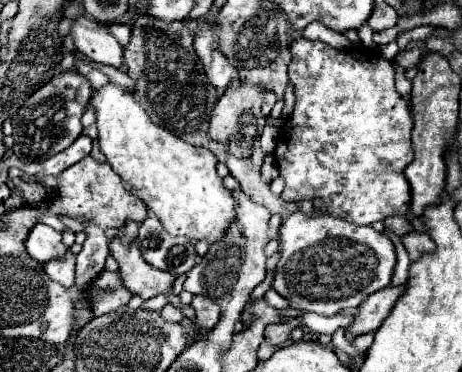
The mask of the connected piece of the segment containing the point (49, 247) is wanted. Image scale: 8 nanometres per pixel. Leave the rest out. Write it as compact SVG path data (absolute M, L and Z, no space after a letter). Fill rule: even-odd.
M36 224L28 234L26 250L28 250L30 258L38 260L40 264L46 264L46 262L64 258L68 252L68 246L64 246L60 232L52 230L46 224Z

